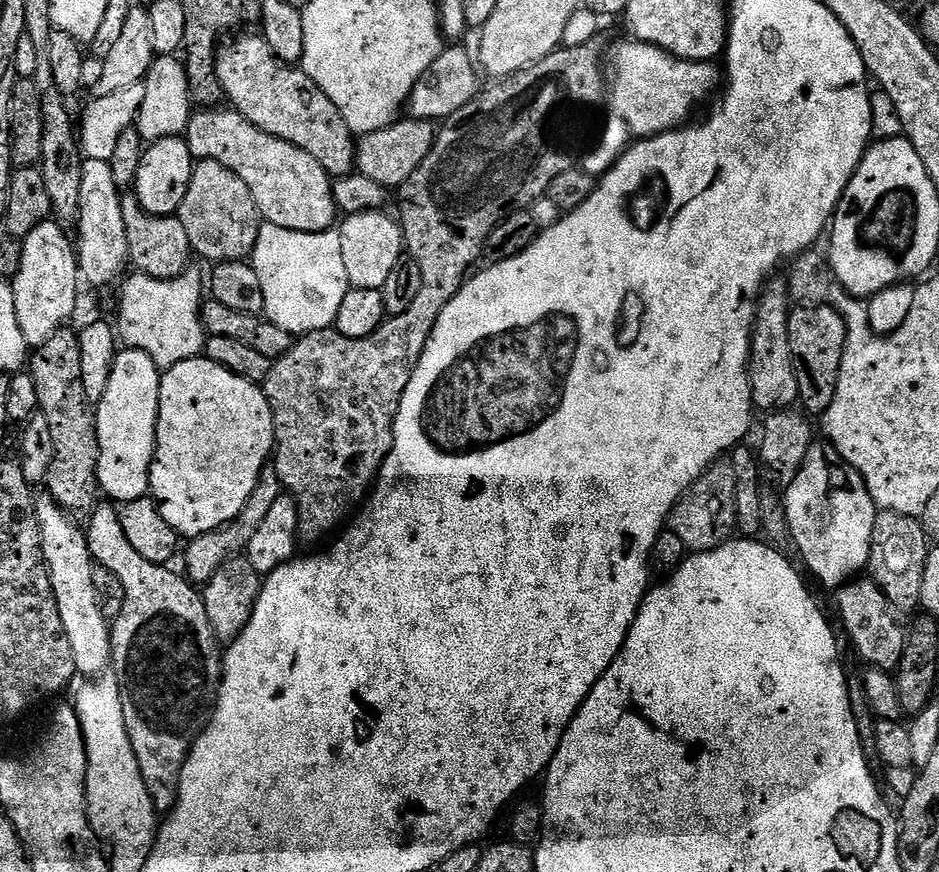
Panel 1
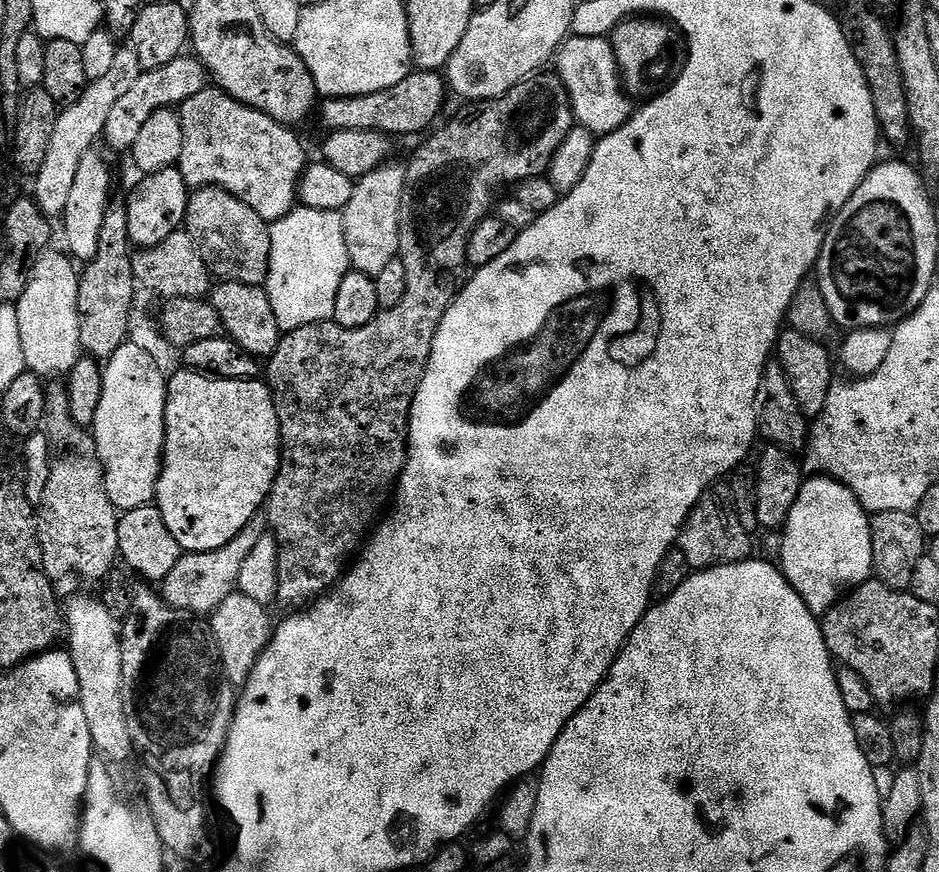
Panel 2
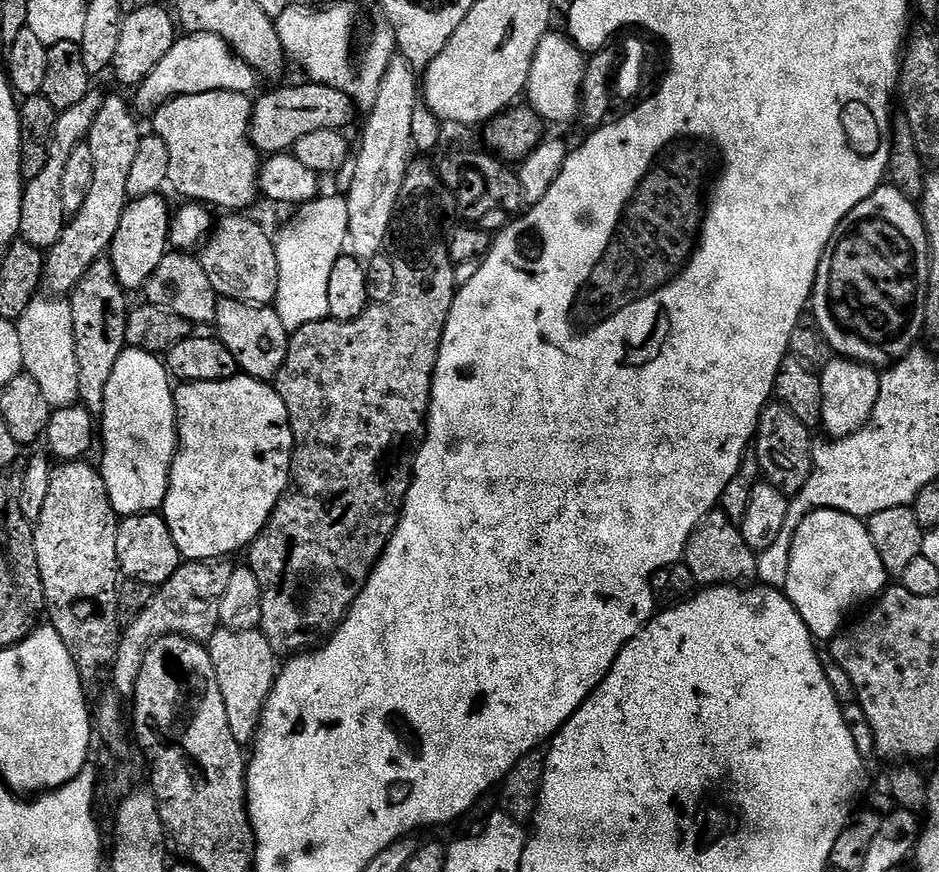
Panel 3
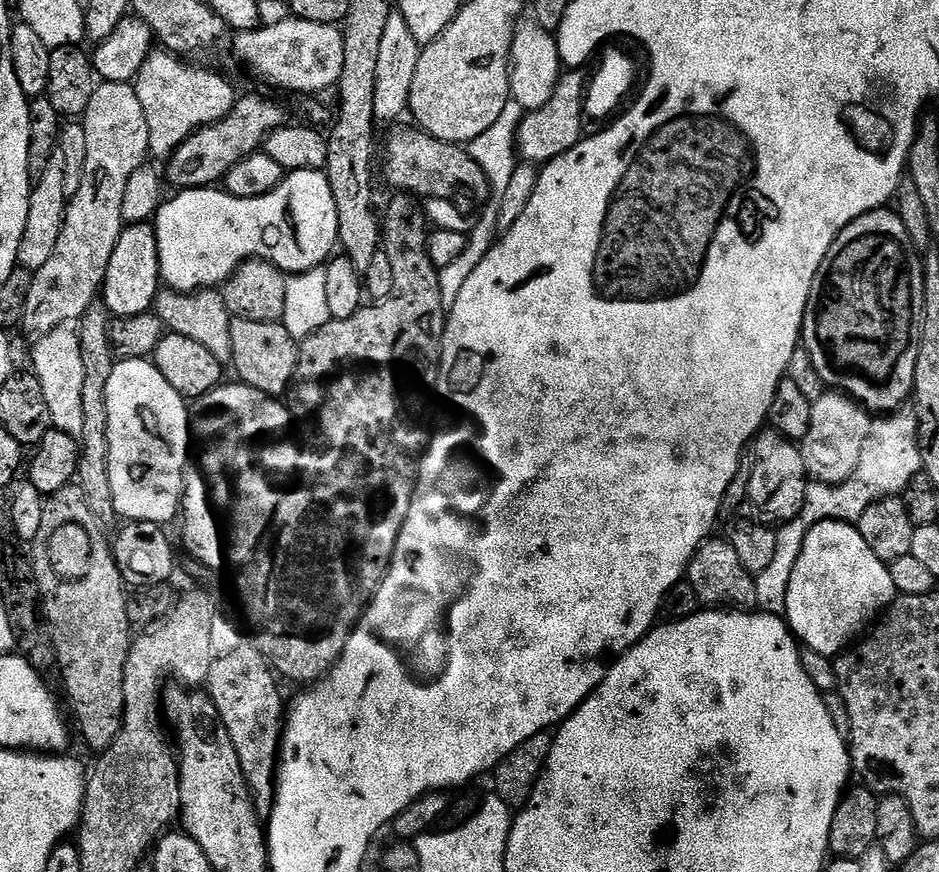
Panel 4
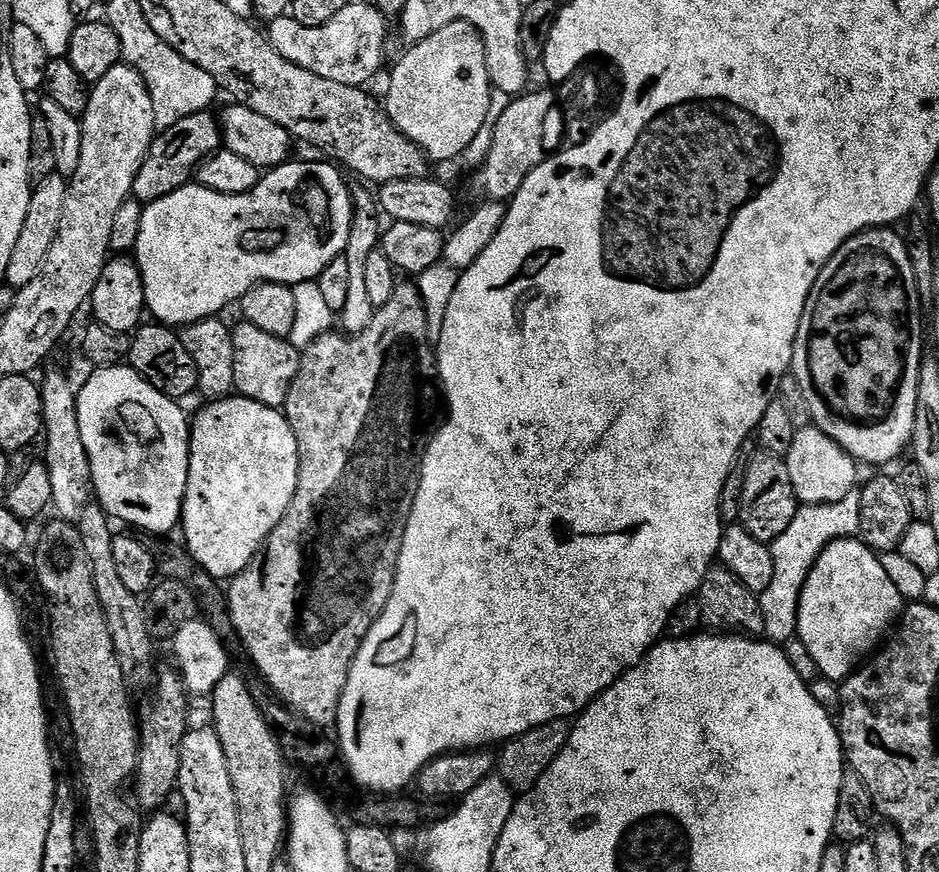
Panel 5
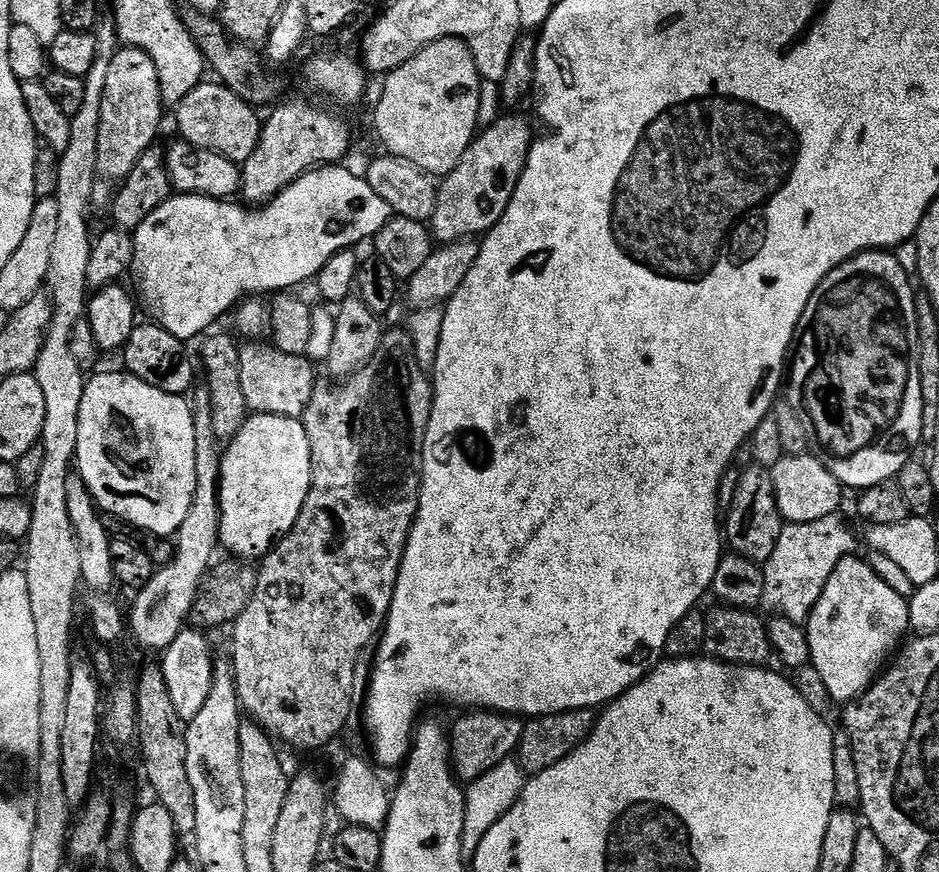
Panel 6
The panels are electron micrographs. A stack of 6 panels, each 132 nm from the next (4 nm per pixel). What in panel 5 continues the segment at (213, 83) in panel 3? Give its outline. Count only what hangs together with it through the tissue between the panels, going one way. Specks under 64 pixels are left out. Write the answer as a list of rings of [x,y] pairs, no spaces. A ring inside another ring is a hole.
[[[353,2],[322,26],[302,26],[291,15],[283,16],[267,25],[266,35],[274,50],[294,62],[294,66],[302,66],[302,70],[310,70],[318,78],[359,88],[379,74],[384,64],[384,43],[388,40],[389,21],[379,8],[368,4]]]

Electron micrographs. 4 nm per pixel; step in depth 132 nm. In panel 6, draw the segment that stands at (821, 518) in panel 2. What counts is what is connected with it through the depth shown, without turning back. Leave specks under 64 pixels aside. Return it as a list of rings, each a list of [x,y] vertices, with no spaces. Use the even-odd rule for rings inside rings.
[[[853,554],[838,562],[834,574],[830,574],[830,582],[826,582],[826,590],[822,590],[822,598],[818,598],[806,625],[812,664],[818,670],[818,674],[822,674],[822,682],[826,682],[826,690],[830,690],[833,701],[836,702],[860,699],[885,667],[884,659],[897,651],[898,645],[910,632],[906,597],[894,594],[894,590],[890,590],[890,586],[886,586],[886,582],[882,582],[882,578],[874,574],[867,559],[860,557],[859,560],[858,557],[859,555]]]

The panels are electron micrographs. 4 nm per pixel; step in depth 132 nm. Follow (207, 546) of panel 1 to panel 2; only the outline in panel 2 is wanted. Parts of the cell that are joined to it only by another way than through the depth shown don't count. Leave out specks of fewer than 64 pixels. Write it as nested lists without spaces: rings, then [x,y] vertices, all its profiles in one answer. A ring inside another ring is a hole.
[[[257,514],[254,518],[250,518],[250,522],[246,522],[246,526],[242,526],[242,530],[238,530],[238,534],[234,538],[230,538],[230,542],[226,542],[226,546],[218,546],[218,550],[189,552],[181,555],[178,566],[174,566],[174,570],[170,570],[170,574],[162,582],[164,601],[170,606],[181,608],[193,614],[212,613],[215,608],[222,606],[222,602],[226,602],[226,598],[230,598],[232,592],[237,591],[236,583],[238,582],[238,574],[242,574],[242,565],[246,563],[246,558],[250,558],[254,546],[258,546],[258,542],[262,542],[262,538],[268,531],[267,515]]]

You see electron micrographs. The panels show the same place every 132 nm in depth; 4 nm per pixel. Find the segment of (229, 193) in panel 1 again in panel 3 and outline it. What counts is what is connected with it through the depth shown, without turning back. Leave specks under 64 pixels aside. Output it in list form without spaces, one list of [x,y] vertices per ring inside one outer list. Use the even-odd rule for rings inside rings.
[[[224,214],[215,221],[214,231],[207,237],[203,245],[204,253],[198,259],[206,270],[206,278],[214,286],[217,297],[226,300],[237,300],[247,304],[271,305],[278,294],[278,258],[273,237],[260,224],[255,224],[248,214]]]

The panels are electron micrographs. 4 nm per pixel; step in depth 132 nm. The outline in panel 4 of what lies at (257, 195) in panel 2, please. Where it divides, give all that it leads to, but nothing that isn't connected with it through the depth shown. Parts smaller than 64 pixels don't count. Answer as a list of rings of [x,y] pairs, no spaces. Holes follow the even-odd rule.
[[[153,50],[135,78],[138,102],[142,102],[146,114],[146,130],[150,130],[148,150],[153,157],[171,156],[186,137],[230,114],[237,102],[238,92],[226,77],[188,63],[192,62],[185,62],[167,50]]]

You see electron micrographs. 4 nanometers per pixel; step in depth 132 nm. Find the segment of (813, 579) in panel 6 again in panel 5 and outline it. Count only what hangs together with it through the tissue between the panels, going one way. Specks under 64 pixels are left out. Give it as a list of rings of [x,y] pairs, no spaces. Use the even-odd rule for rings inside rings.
[[[853,494],[842,502],[810,504],[797,507],[794,522],[786,526],[786,534],[773,540],[770,547],[774,558],[774,579],[765,592],[759,593],[764,619],[764,636],[772,642],[787,642],[797,635],[800,595],[806,578],[818,562],[822,550],[835,540],[851,540],[860,531],[860,497]]]

